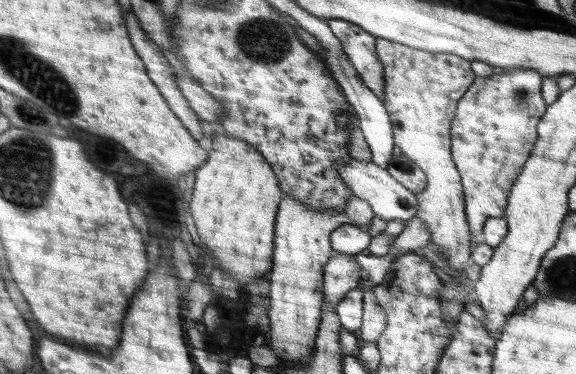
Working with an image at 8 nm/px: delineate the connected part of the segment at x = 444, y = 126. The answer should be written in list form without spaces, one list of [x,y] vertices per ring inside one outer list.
[[[376,38],[376,50],[378,58],[384,65],[385,76],[385,109],[388,111],[394,135],[394,144],[397,152],[405,154],[412,159],[427,174],[428,185],[416,194],[418,208],[416,216],[427,224],[430,243],[437,247],[449,267],[459,273],[465,273],[461,265],[469,261],[471,255],[471,230],[469,230],[466,201],[463,201],[463,179],[460,177],[459,169],[455,159],[452,157],[452,124],[456,117],[458,104],[463,99],[476,81],[472,62],[463,57],[451,53],[431,53],[425,50],[415,49],[408,45],[395,43],[383,38]]]

